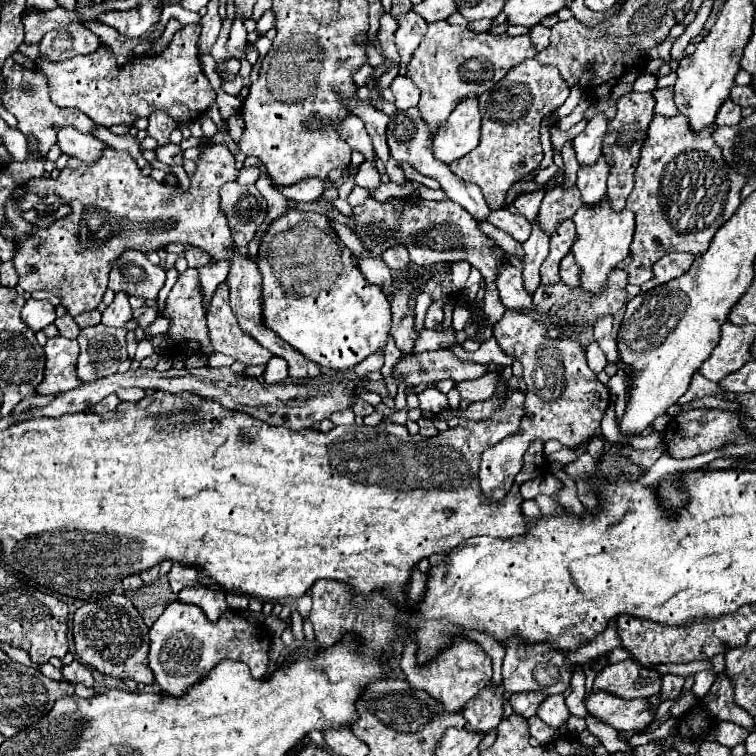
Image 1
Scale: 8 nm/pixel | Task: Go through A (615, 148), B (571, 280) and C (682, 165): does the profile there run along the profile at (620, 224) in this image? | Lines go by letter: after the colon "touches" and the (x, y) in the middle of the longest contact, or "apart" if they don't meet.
A: touches (612, 206)
B: touches (579, 266)
C: touches (634, 227)

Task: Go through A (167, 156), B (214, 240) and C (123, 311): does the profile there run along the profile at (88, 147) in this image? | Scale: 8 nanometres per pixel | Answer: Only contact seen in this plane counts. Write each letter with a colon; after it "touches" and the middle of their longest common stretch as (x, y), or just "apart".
A: apart
B: touches (89, 161)
C: apart

